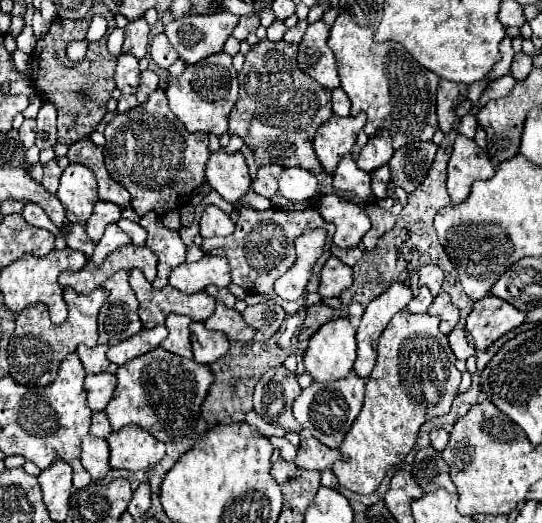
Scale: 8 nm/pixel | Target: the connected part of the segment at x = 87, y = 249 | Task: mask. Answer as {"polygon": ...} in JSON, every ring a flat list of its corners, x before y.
{"polygon":[[73,223,71,225,71,231,63,231,61,229,61,233,65,235,65,239,67,239,67,245,71,247,71,249,79,249,79,251,83,251,85,255,87,255,87,259,91,259,91,255,93,255,93,251,95,251,95,243,87,237,87,233,85,233,85,229,79,225,79,223]]}

